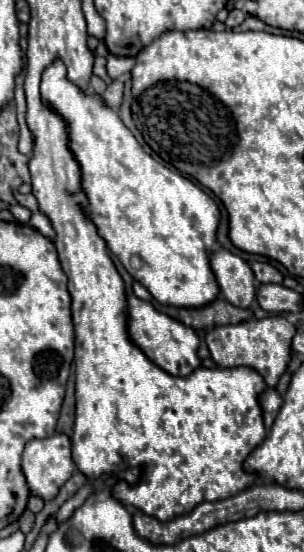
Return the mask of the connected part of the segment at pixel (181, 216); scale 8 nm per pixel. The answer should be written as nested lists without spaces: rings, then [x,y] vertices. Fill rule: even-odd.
[[[61,59],[49,63],[43,71],[41,99],[65,121],[69,149],[81,167],[81,191],[87,197],[85,215],[95,223],[97,233],[105,241],[107,249],[123,263],[133,279],[147,287],[147,291],[161,305],[203,307],[211,303],[219,295],[219,287],[207,259],[207,245],[215,243],[215,231],[219,223],[219,209],[215,201],[191,179],[167,169],[151,155],[147,155],[133,133],[123,125],[117,111],[105,105],[103,97],[83,91],[69,81],[67,69]],[[133,255],[139,255],[143,261],[139,269],[133,269],[129,263]]]

